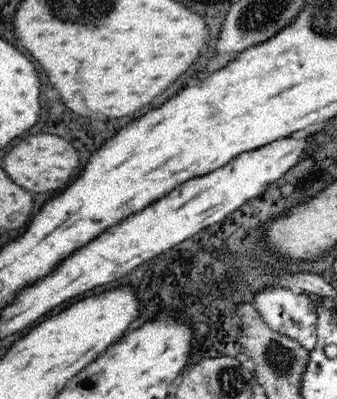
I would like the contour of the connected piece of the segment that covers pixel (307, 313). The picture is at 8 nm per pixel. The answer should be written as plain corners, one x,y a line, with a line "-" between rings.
273,286
262,289
254,295
254,307
270,329
299,341
306,349
311,350
317,344
317,298
304,293
296,295
286,286

